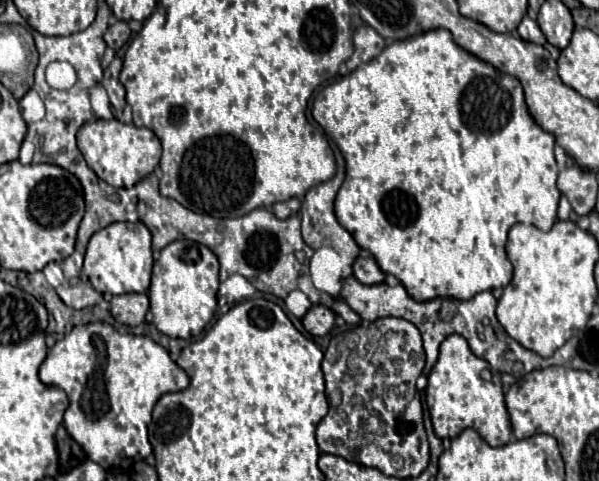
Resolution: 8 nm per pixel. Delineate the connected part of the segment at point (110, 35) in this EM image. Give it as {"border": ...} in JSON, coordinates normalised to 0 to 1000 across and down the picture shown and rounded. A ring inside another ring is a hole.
{"border":[[[192,46],[192,50],[182,54],[179,67],[175,67],[175,91],[179,91],[182,100],[189,100],[192,108],[195,108],[215,79],[219,79],[219,62],[215,62],[212,46]]]}

